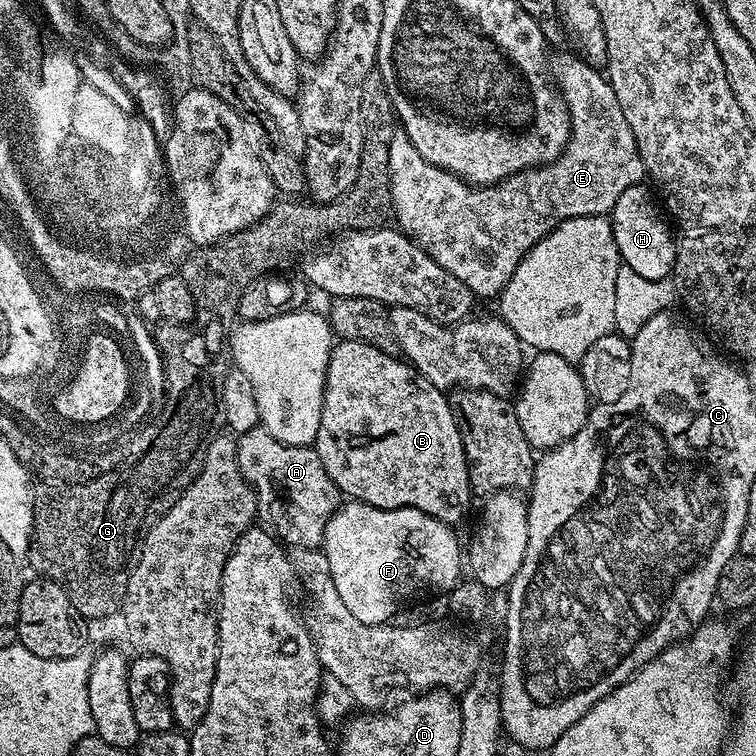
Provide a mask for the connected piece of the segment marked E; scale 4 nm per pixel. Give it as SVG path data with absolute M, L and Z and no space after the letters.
M570 56L555 57L554 60L554 80L558 85L558 91L564 98L564 105L568 107L568 117L572 123L572 133L568 139L568 145L553 164L545 164L538 168L529 168L527 172L520 172L516 176L512 176L508 180L504 180L501 184L490 184L487 186L473 186L459 180L454 174L443 172L440 168L435 168L430 162L426 162L426 158L422 158L422 154L418 154L418 150L414 150L414 146L403 134L397 134L390 142L390 190L392 191L392 207L394 209L394 220L398 225L399 231L404 235L412 237L420 248L430 258L434 258L434 262L438 266L442 266L442 270L450 270L450 274L454 274L454 278L458 278L472 292L473 297L492 296L499 297L500 291L503 290L510 282L510 278L514 274L514 270L518 270L518 266L522 262L522 258L528 253L532 247L538 243L544 236L549 236L554 229L562 222L566 222L570 218L582 218L583 216L603 216L611 213L618 198L627 187L640 184L645 179L644 163L638 154L638 146L634 142L634 134L630 130L630 126L626 122L626 118L622 114L622 106L618 102L618 98L614 94L612 85L595 67L585 64L580 58L575 60Z

